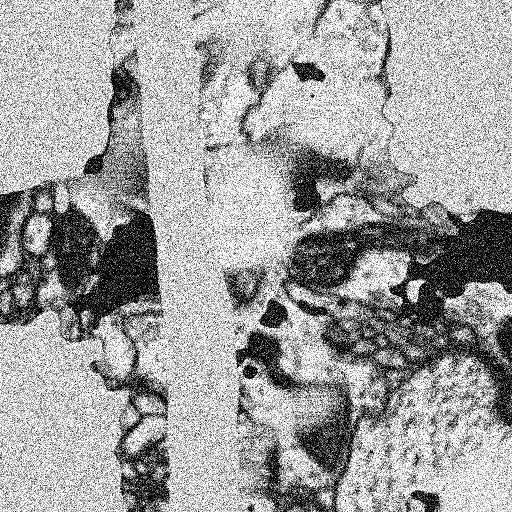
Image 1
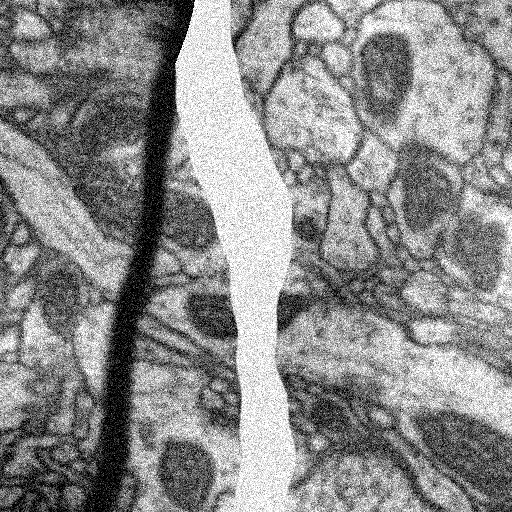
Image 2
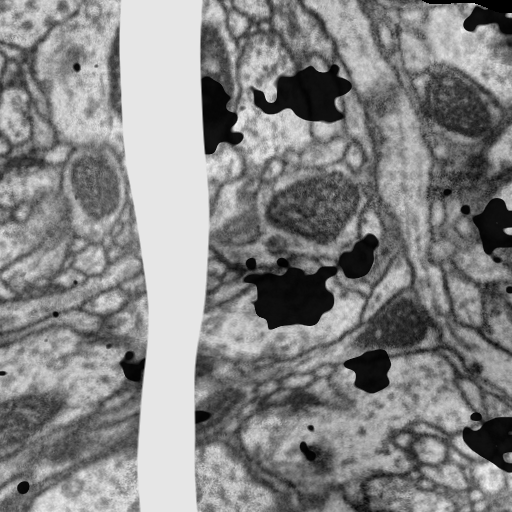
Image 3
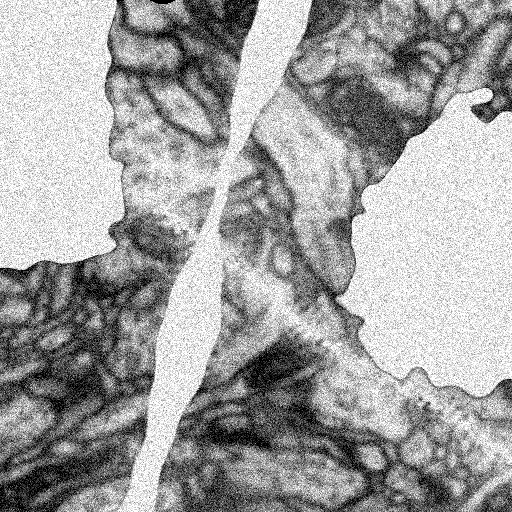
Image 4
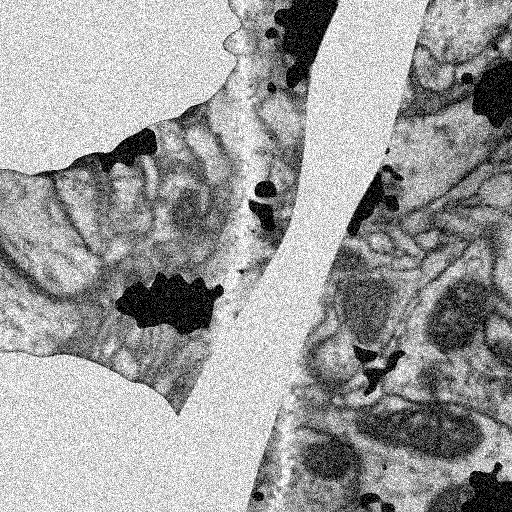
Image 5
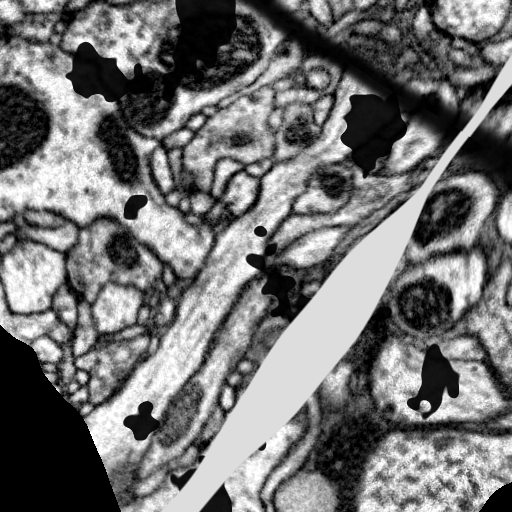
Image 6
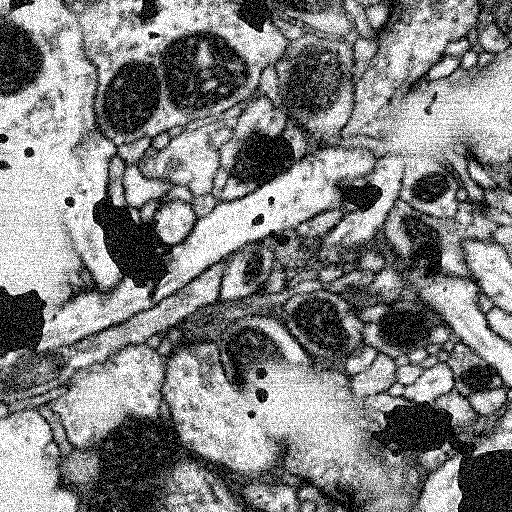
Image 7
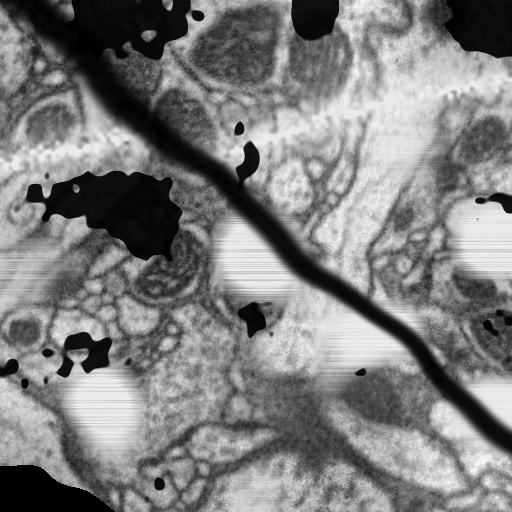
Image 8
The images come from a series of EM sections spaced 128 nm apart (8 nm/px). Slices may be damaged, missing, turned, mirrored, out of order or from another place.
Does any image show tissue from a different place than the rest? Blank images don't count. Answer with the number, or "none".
none

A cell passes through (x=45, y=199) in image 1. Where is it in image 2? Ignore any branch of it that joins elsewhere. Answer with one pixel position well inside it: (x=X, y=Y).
(x=23, y=233)

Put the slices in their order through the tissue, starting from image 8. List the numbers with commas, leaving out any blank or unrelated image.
8, 7, 6, 5, 4, 3, 2, 1

